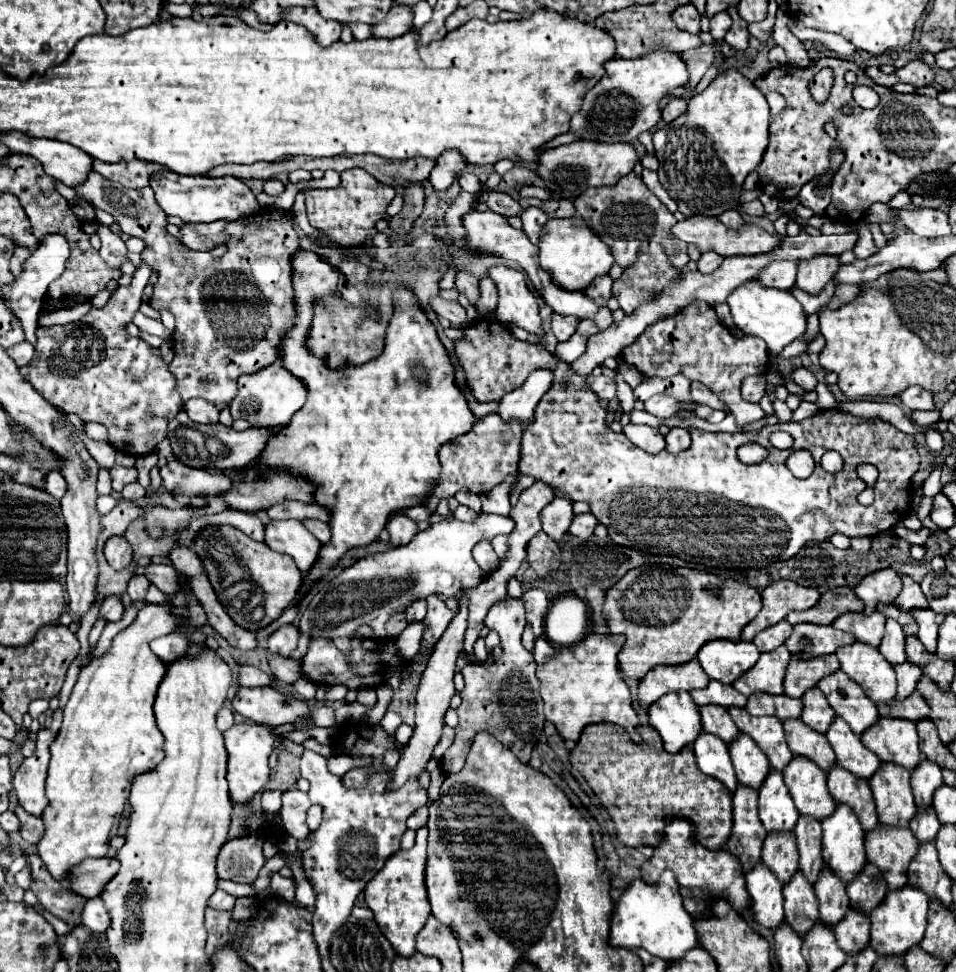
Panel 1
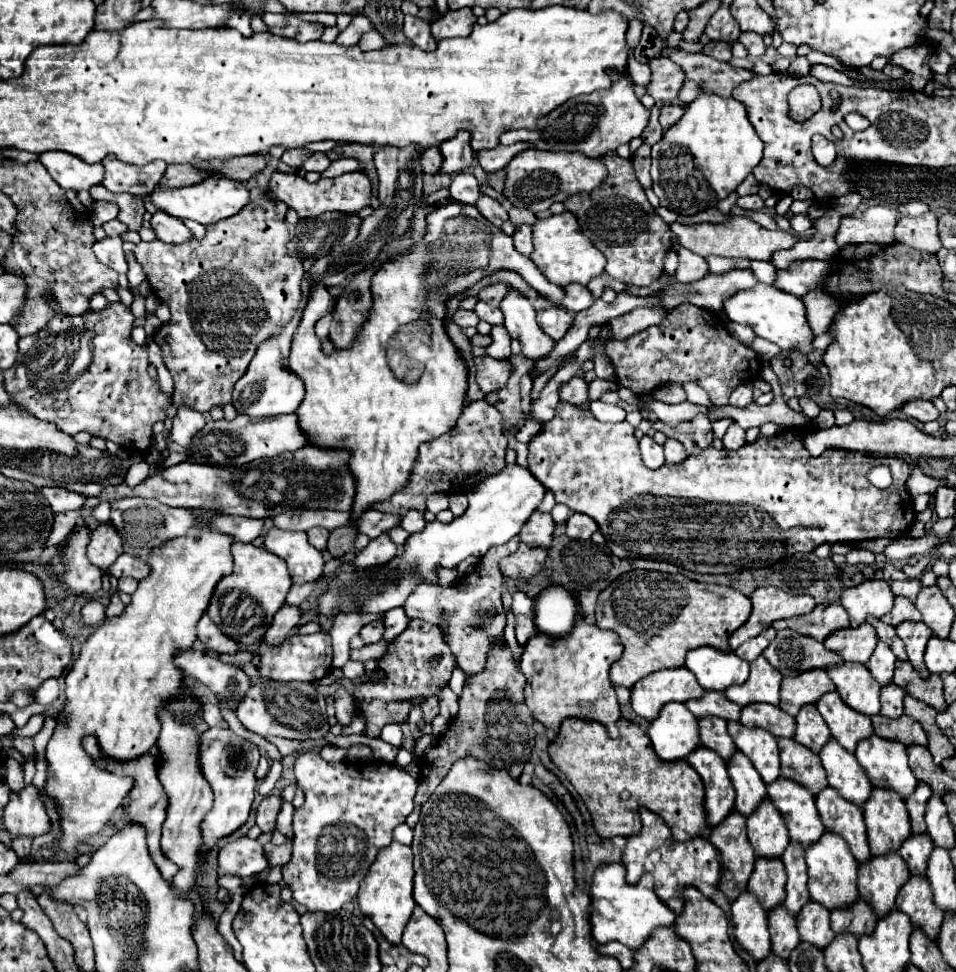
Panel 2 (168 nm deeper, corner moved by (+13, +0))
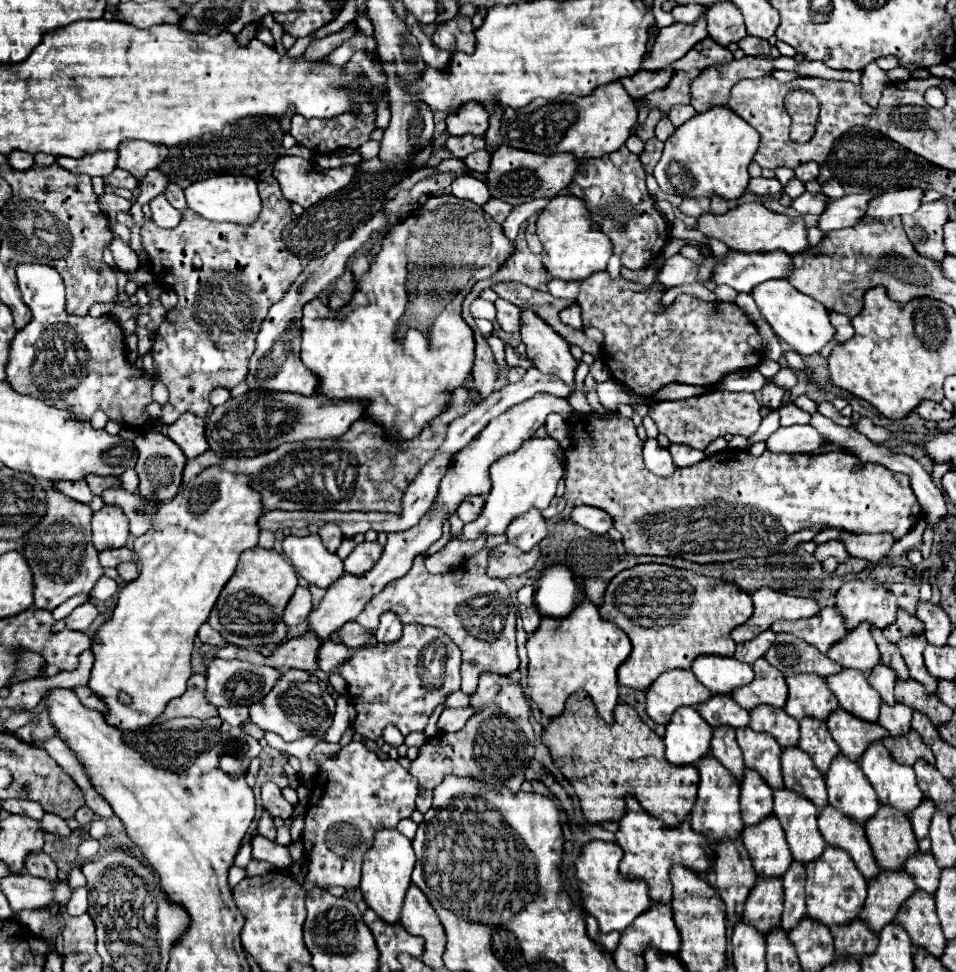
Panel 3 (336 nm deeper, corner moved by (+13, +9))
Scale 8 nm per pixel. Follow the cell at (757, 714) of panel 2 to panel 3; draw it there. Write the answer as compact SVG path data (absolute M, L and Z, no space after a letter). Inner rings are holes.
M754 708L750 712L750 728L754 728L754 732L768 732L782 748L798 746L798 722L794 722L782 708Z

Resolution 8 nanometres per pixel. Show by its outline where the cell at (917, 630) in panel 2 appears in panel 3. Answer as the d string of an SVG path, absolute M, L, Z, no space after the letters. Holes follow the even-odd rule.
M904 636L900 642L898 642L898 648L900 648L900 654L910 670L910 678L924 684L924 690L926 694L934 694L936 692L936 680L928 674L926 666L924 666L924 658L922 658L922 650L926 648L926 640L924 636Z

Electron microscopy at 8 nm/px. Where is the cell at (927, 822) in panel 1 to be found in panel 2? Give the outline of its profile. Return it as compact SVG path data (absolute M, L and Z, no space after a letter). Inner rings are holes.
M912 833L900 847L900 855L906 859L912 873L924 873L926 861L932 851L934 843L930 841L928 833Z

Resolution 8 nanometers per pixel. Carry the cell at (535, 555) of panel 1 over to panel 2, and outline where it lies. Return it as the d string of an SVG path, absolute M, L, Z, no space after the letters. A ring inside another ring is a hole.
M520 543L514 555L500 561L500 569L506 577L528 579L544 569L546 555L548 555L546 547L530 547L526 543Z

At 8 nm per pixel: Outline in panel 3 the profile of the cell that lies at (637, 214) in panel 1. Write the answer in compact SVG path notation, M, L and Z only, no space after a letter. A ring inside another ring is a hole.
M622 146L618 152L606 154L602 158L584 160L568 188L568 194L574 194L586 202L592 220L596 220L600 230L612 240L614 254L620 256L622 264L630 270L640 270L650 260L654 260L668 240L668 224L656 210L654 198L646 190L644 178L646 172L640 158Z

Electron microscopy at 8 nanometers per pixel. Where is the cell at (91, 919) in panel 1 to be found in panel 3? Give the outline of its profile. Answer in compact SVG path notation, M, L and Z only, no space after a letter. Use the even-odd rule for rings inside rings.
M76 888L76 890L72 892L72 898L70 898L68 904L66 904L66 912L68 912L70 916L80 916L80 914L84 914L86 908L88 908L86 896L88 896L86 888Z

